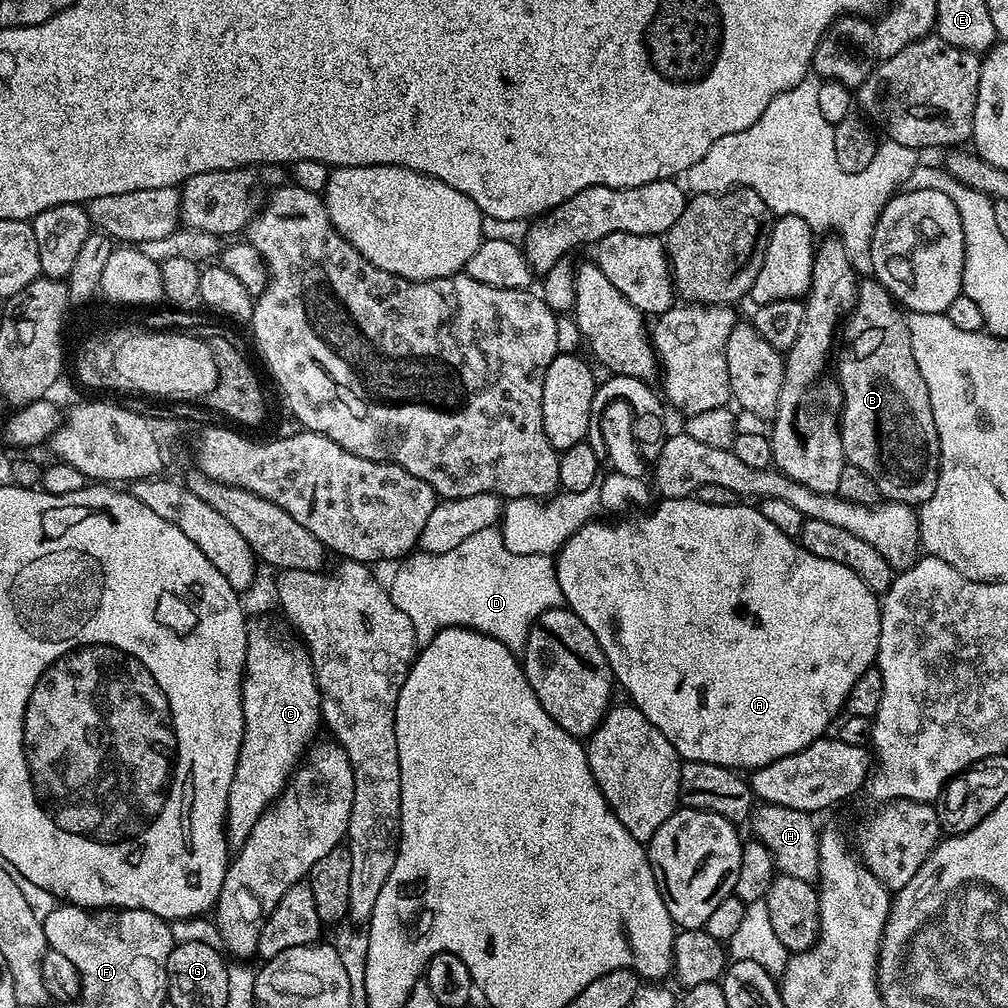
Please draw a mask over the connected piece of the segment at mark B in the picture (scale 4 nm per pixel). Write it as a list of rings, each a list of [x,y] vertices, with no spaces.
[[[864,278],[856,289],[856,304],[843,321],[842,336],[852,340],[834,356],[840,392],[844,395],[844,405],[838,408],[844,459],[866,473],[866,478],[878,486],[885,501],[922,505],[932,497],[938,484],[940,443],[938,430],[934,426],[934,414],[930,410],[930,390],[926,390],[922,370],[918,370],[918,362],[914,362],[907,315],[897,307],[892,295],[879,280]]]

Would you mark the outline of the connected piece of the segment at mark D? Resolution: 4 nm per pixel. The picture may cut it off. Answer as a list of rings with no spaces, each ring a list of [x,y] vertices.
[[[496,526],[478,530],[478,534],[466,538],[466,542],[454,546],[454,550],[446,550],[444,554],[413,551],[400,566],[392,576],[392,584],[390,583],[392,601],[398,610],[402,610],[402,614],[406,614],[406,618],[410,618],[416,643],[420,646],[429,644],[439,632],[447,628],[472,628],[490,638],[498,638],[502,646],[520,654],[526,646],[532,623],[546,610],[564,604],[562,586],[558,586],[555,559],[542,554],[510,554],[502,542],[500,529]]]

